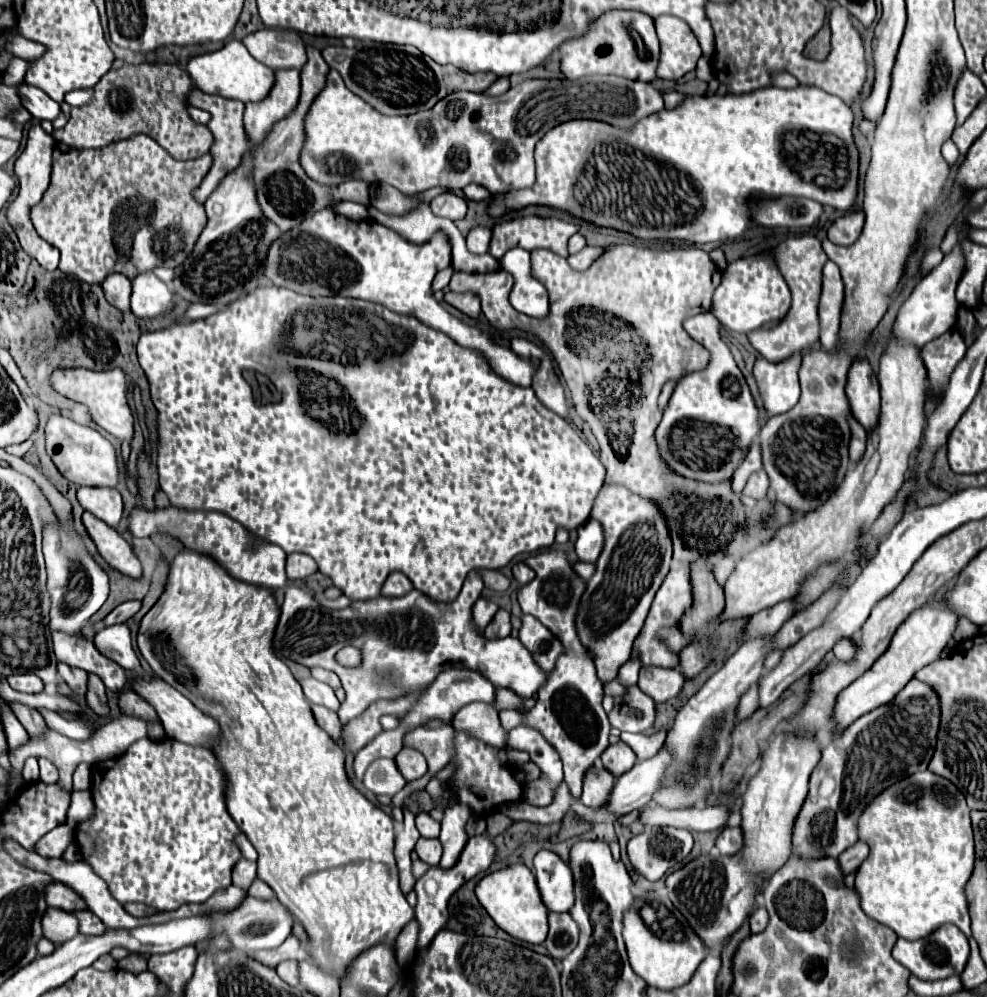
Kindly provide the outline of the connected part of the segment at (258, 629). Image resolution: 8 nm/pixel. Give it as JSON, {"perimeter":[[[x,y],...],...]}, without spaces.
{"perimeter":[[[182,550],[174,558],[174,562],[170,564],[170,576],[168,576],[168,584],[166,584],[164,594],[152,606],[152,610],[142,618],[136,642],[138,642],[140,654],[150,664],[154,674],[158,674],[164,682],[168,682],[170,686],[180,690],[186,698],[190,698],[194,702],[194,706],[198,706],[202,712],[206,712],[208,716],[212,716],[220,724],[220,736],[212,742],[210,750],[216,756],[216,760],[220,762],[222,772],[226,774],[226,792],[224,792],[226,808],[228,808],[230,816],[234,818],[234,822],[238,824],[238,828],[248,836],[248,840],[252,842],[252,846],[258,852],[256,874],[260,880],[264,880],[274,890],[276,898],[300,920],[300,924],[308,932],[308,936],[310,936],[308,952],[310,952],[314,964],[324,968],[326,972],[334,972],[340,978],[344,974],[346,966],[360,952],[368,950],[370,946],[376,946],[376,944],[394,946],[396,936],[414,918],[414,912],[408,906],[408,902],[398,886],[398,870],[396,870],[396,860],[394,860],[394,822],[386,812],[376,808],[368,798],[364,798],[362,792],[358,792],[352,786],[352,782],[346,774],[344,750],[316,724],[310,702],[306,700],[306,696],[302,692],[302,686],[292,676],[288,666],[284,662],[280,662],[280,658],[274,654],[272,638],[274,638],[276,622],[278,622],[278,606],[276,606],[276,600],[274,600],[270,590],[238,582],[232,576],[228,576],[212,558]]]}

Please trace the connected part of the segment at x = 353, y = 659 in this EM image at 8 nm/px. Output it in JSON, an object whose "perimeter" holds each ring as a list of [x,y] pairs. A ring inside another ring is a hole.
{"perimeter":[[[344,648],[342,652],[338,652],[338,662],[346,666],[356,666],[360,664],[360,652],[356,648]]]}

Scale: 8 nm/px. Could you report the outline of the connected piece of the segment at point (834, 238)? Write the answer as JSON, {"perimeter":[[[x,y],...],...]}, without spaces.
{"perimeter":[[[850,212],[834,220],[834,224],[828,228],[828,240],[832,244],[848,246],[854,244],[862,232],[864,226],[864,212]]]}

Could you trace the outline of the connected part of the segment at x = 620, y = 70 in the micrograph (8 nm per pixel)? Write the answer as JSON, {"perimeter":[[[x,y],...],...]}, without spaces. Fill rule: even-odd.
{"perimeter":[[[608,10],[596,20],[592,20],[586,34],[570,38],[558,48],[560,52],[560,70],[566,78],[582,78],[592,74],[614,74],[628,80],[646,80],[656,78],[660,42],[656,38],[654,20],[636,10]]]}

